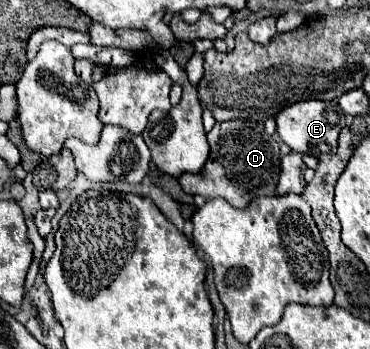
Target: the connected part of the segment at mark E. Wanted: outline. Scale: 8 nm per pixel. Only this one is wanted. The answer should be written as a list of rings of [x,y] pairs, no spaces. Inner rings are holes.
[[[298,101],[296,105],[290,105],[286,109],[282,109],[276,115],[276,123],[278,123],[278,135],[280,139],[296,153],[312,153],[316,159],[322,157],[330,157],[338,145],[338,133],[340,129],[346,125],[344,123],[344,113],[342,107],[338,105],[338,101]]]

